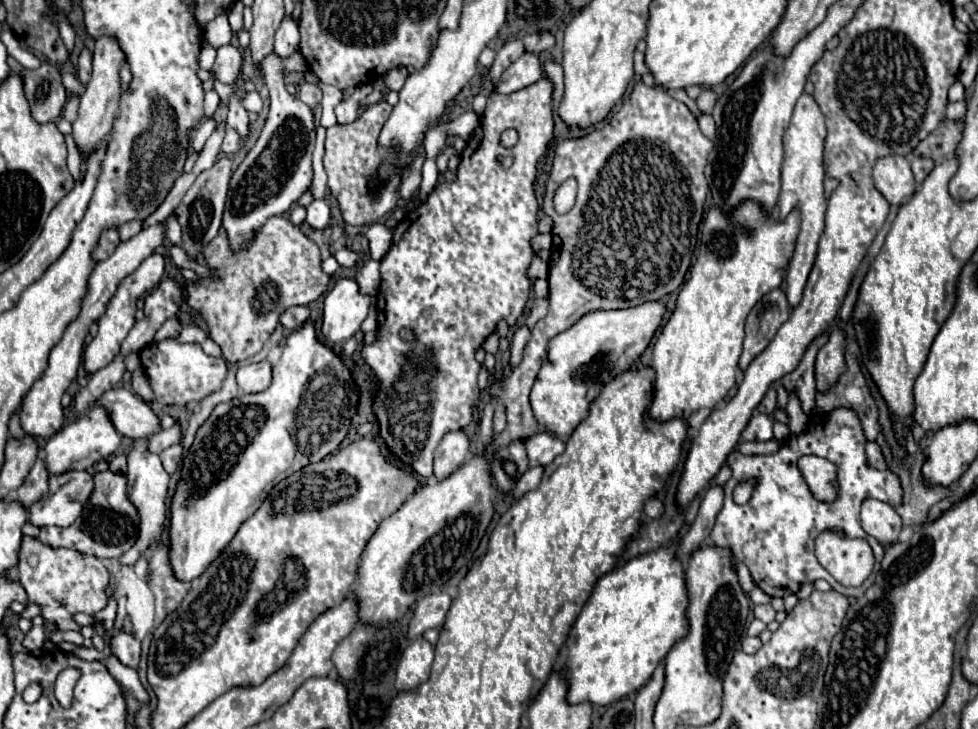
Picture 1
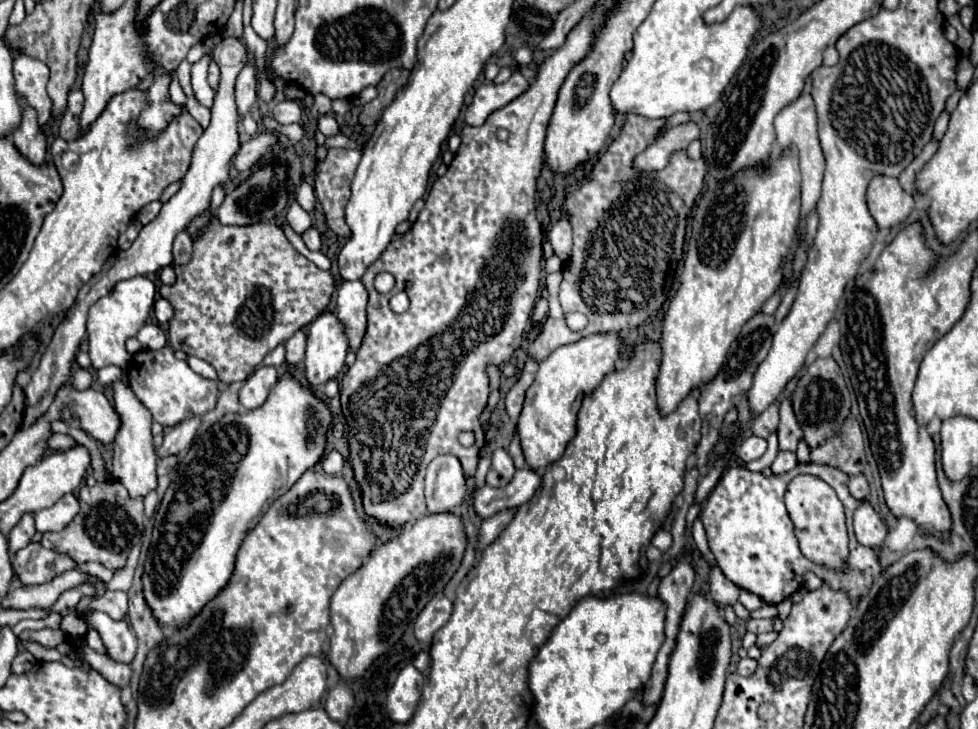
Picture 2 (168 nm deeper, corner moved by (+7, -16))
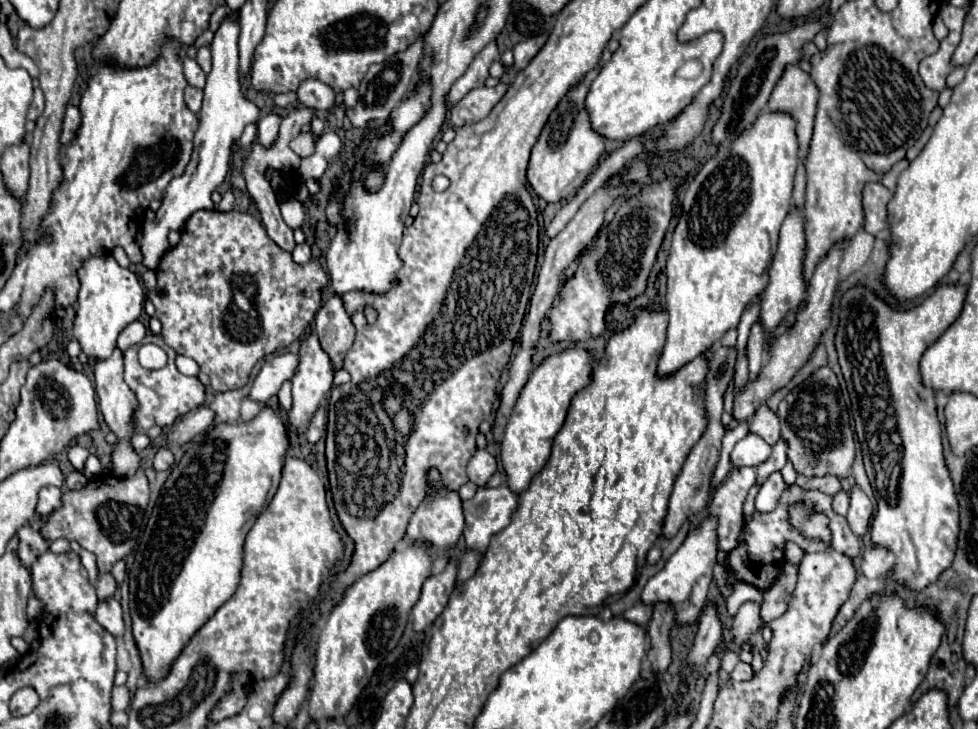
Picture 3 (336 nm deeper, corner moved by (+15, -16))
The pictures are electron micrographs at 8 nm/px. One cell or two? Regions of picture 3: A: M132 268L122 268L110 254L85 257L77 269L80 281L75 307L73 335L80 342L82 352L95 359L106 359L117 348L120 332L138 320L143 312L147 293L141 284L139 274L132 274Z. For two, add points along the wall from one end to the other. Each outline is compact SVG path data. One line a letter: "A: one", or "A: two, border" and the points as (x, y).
A: one

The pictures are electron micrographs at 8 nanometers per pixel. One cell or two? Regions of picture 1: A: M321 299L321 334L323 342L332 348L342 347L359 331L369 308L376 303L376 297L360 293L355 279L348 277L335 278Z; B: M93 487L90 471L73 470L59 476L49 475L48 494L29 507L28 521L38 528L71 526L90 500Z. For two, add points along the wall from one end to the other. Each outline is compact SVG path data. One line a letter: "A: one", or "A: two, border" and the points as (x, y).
A: one
B: one

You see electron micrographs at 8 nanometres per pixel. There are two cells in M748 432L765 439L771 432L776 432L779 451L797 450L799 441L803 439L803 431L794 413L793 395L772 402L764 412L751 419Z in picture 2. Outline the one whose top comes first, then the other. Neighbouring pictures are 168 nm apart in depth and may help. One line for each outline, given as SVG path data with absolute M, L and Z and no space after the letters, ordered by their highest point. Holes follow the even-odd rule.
M793 395L779 401L779 424L777 427L779 451L795 451L803 439L803 431L796 419L793 407Z
M779 401L772 402L764 412L751 419L748 432L759 436L759 438L768 438L771 432L776 432L779 424Z

